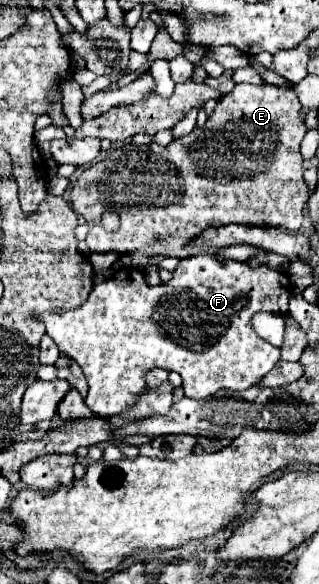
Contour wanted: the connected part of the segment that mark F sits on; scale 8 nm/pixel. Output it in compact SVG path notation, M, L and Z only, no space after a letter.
M198 254L198 256L190 256L190 258L184 258L180 260L180 264L176 266L174 270L174 276L168 284L160 284L160 286L148 286L146 280L144 280L144 274L140 274L138 270L124 270L124 272L116 272L114 278L102 282L102 284L96 284L88 296L88 300L76 308L76 310L68 310L68 312L62 312L62 310L54 310L50 312L48 316L40 316L38 320L44 324L46 328L46 334L56 342L56 346L60 348L60 352L68 358L72 358L84 372L86 376L86 382L88 382L88 396L84 398L86 406L94 412L94 416L98 418L112 418L112 416L120 416L124 412L128 412L130 408L136 406L138 402L138 396L146 390L146 372L152 370L152 368L164 368L168 372L178 372L184 380L184 394L188 398L194 398L194 400L202 400L202 398L208 398L208 396L214 396L216 392L220 390L246 390L250 388L252 384L256 384L262 376L266 376L274 366L276 362L280 360L280 348L272 346L270 342L266 342L264 338L260 338L254 328L252 328L252 316L258 314L258 312L274 312L274 314L286 314L288 312L288 300L290 300L290 292L292 292L292 284L290 284L290 278L286 272L278 272L278 270L272 270L268 266L258 266L258 268L250 268L246 262L236 262L236 260L218 260L218 256L214 254Z

